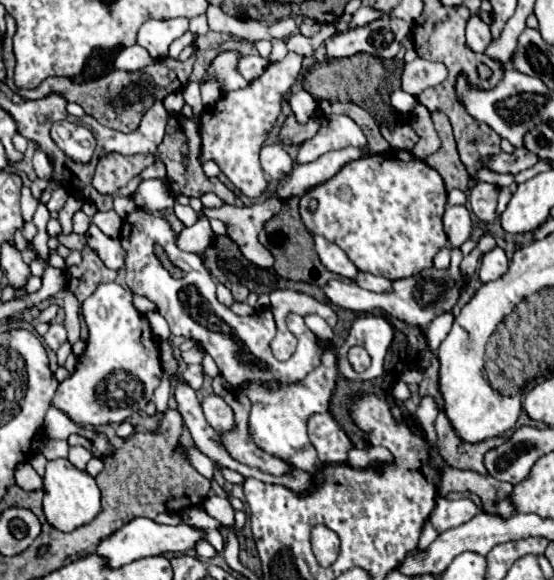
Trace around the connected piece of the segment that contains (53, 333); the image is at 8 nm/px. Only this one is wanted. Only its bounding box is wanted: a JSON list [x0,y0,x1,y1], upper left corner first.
[43,323,67,351]

